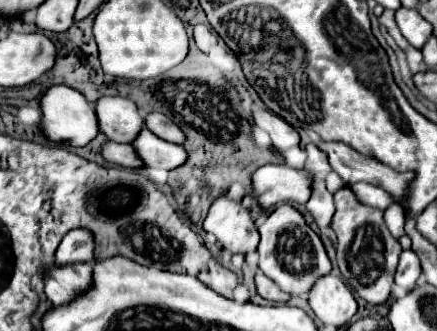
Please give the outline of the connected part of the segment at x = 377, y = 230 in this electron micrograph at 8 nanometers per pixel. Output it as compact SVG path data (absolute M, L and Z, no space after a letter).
M349 187L335 193L335 207L333 231L337 233L337 263L345 283L351 289L357 289L365 301L385 303L391 293L397 259L403 251L399 241L389 233L383 221L383 211L363 205Z

